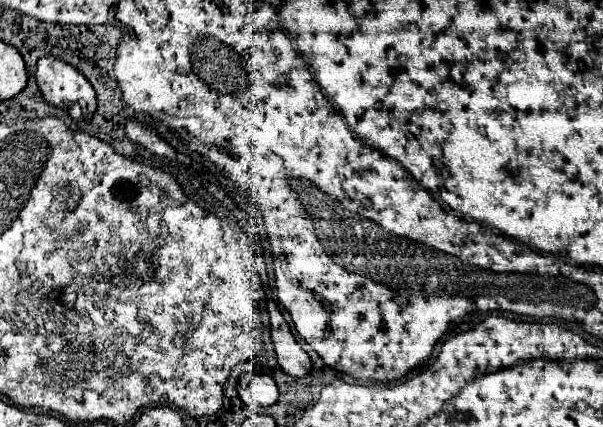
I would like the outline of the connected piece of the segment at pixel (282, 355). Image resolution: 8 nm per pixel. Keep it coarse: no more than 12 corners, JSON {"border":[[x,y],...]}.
{"border":[[283,315],[271,321],[271,341],[283,373],[303,377],[311,359]]}

